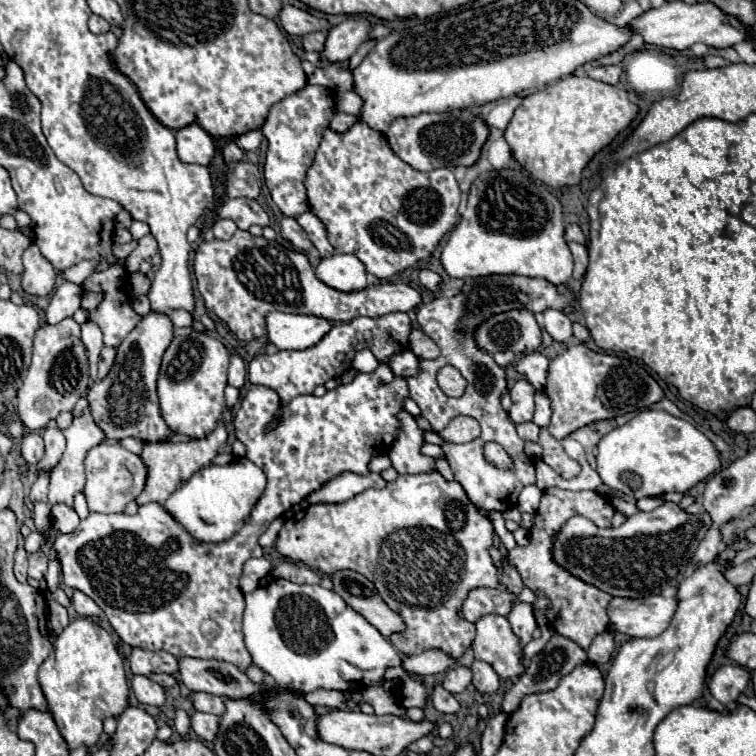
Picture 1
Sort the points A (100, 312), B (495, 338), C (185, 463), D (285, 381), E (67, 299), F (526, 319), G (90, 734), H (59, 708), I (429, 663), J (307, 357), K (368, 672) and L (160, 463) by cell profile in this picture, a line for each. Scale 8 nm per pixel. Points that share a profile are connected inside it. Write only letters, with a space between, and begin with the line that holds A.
A
B F
C L
D J
E
G H
I
K

